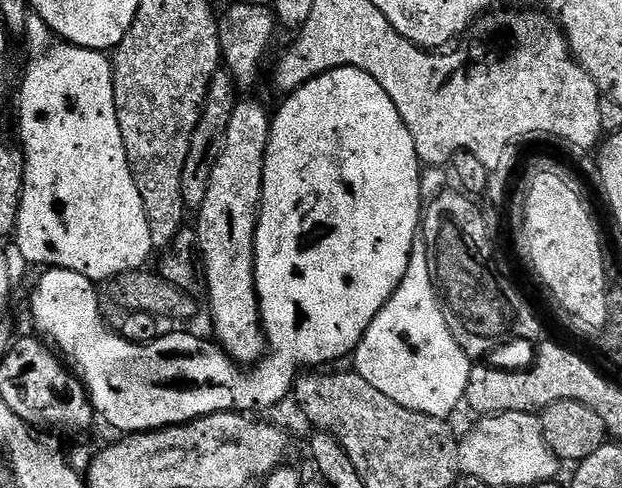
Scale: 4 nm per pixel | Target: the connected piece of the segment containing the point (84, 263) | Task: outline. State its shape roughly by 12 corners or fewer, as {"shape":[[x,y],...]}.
{"shape":[[113,66],[21,80],[17,248],[94,282],[155,252]]}

